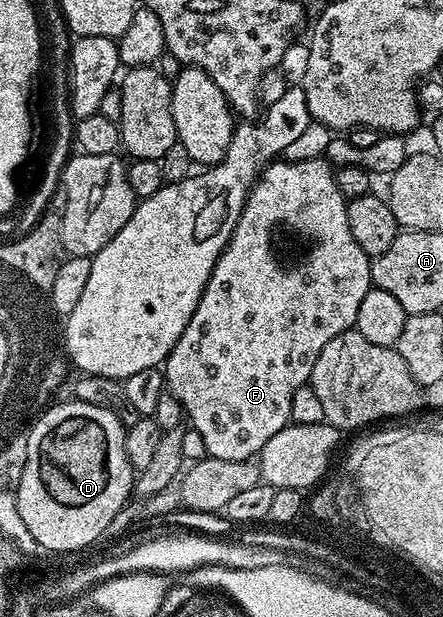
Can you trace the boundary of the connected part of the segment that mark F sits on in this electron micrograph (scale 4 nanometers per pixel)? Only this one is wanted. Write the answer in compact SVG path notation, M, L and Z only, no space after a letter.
M279 158L267 165L251 192L241 212L241 218L225 246L225 250L217 258L213 266L213 274L201 294L201 302L197 302L197 310L193 310L193 318L189 318L189 326L185 326L185 334L177 338L177 346L168 354L165 361L165 388L166 391L181 402L184 417L189 421L190 427L201 434L205 441L205 450L208 456L222 460L249 460L258 457L259 452L277 434L277 430L284 428L291 419L289 406L293 406L293 394L301 390L303 384L310 381L313 366L325 350L329 342L333 342L343 331L354 329L357 310L361 307L361 298L373 287L371 283L372 257L357 246L357 238L353 238L353 230L349 226L347 201L344 200L341 190L335 181L335 168L330 160L287 160Z

